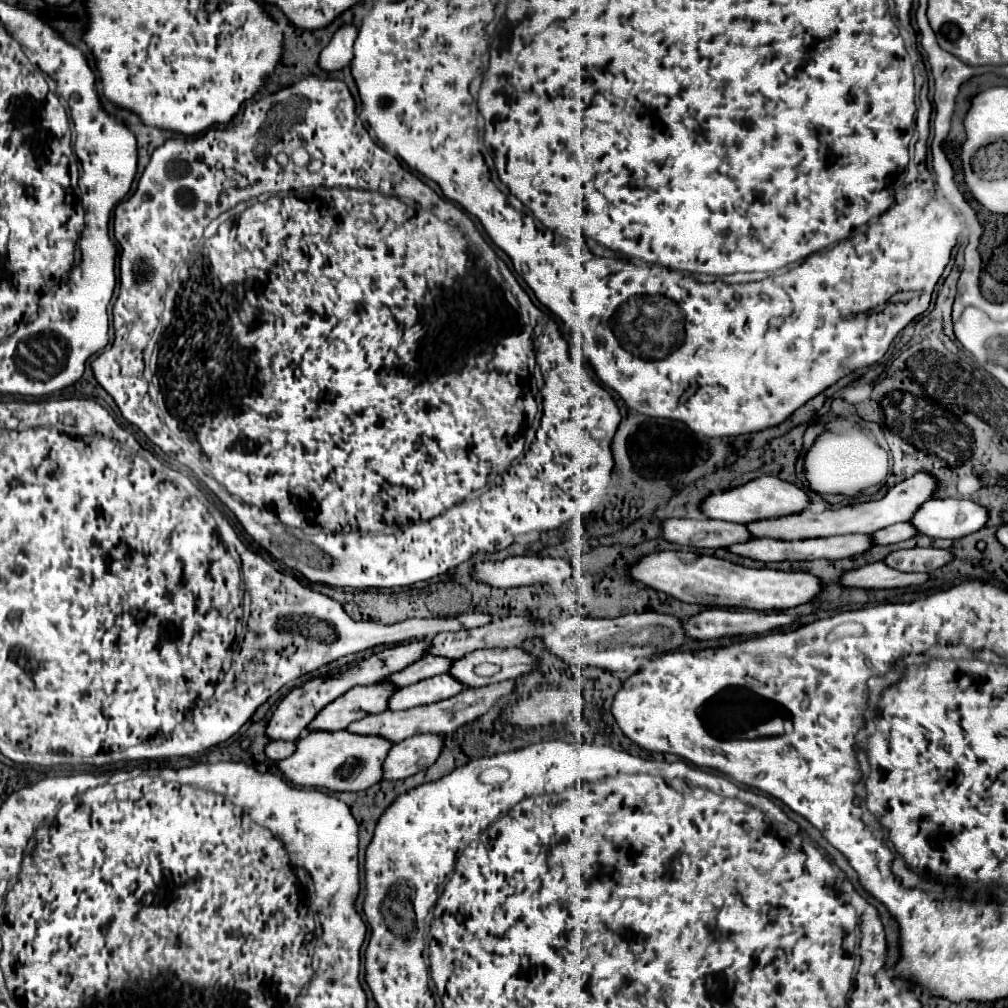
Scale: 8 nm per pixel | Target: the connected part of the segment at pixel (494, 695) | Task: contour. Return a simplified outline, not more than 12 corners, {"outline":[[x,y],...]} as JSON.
{"outline":[[512,680],[436,704],[370,714],[348,732],[400,742],[450,734],[512,692]]}

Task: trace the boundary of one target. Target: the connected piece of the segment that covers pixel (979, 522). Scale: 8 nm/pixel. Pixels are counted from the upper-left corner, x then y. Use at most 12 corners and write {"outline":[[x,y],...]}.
{"outline":[[930,498],[910,524],[930,538],[962,538],[984,528],[972,500]]}

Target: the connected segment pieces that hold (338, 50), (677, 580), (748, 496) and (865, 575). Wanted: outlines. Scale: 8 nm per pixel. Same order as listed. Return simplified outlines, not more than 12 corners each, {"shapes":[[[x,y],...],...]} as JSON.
{"shapes":[[[354,26],[340,28],[320,52],[320,68],[338,72],[352,58]],[[660,550],[630,578],[682,602],[786,610],[820,592],[806,572]],[[776,476],[710,494],[706,518],[748,524],[804,510],[798,486]],[[882,562],[840,574],[846,588],[902,588],[928,574],[900,574]]]}

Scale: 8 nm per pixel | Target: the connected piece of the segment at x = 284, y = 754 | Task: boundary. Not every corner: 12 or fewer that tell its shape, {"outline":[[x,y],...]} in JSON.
{"outline":[[268,742],[264,754],[278,762],[296,750],[294,742]]}

